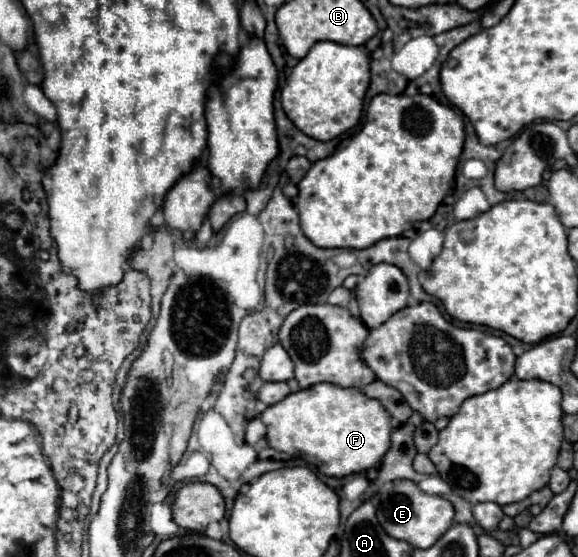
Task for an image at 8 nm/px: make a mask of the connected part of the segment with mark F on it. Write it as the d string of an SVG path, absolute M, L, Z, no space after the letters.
M320 382L268 406L260 420L268 428L266 440L274 450L302 456L304 460L314 462L326 476L344 478L378 466L390 448L390 414L378 400L368 398L360 388L342 388L330 382Z

